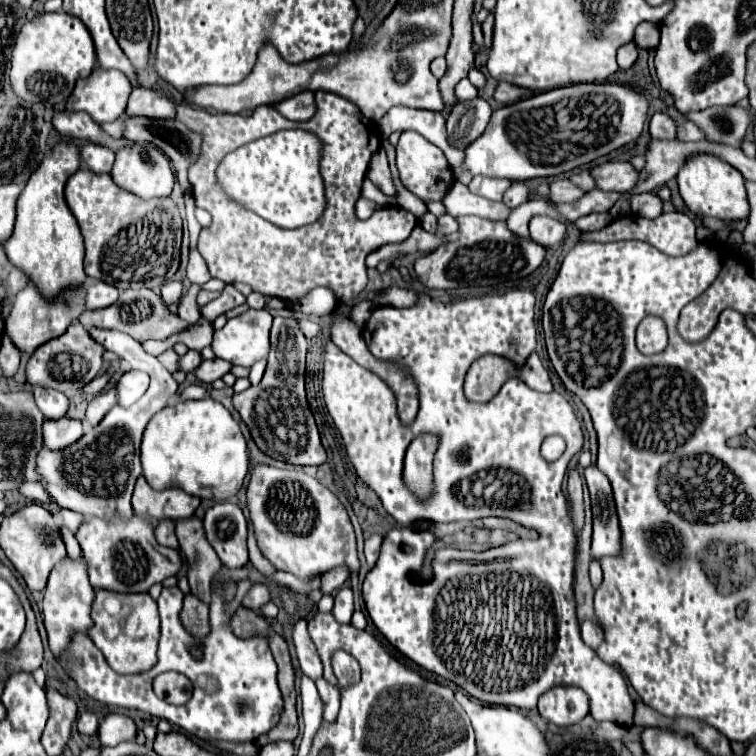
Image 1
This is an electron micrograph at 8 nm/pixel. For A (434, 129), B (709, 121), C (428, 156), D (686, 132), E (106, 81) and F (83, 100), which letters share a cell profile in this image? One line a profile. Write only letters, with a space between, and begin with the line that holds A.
A
B
C
D
E F

